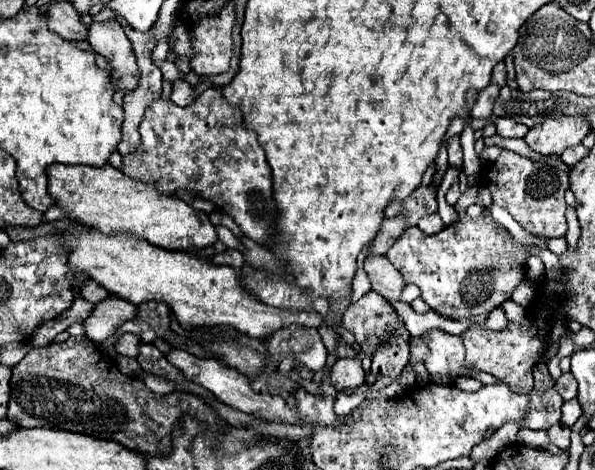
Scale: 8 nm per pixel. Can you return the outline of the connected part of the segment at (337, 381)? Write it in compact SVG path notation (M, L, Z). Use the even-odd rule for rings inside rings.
M339 359L331 369L331 383L337 391L355 389L365 383L361 359Z

